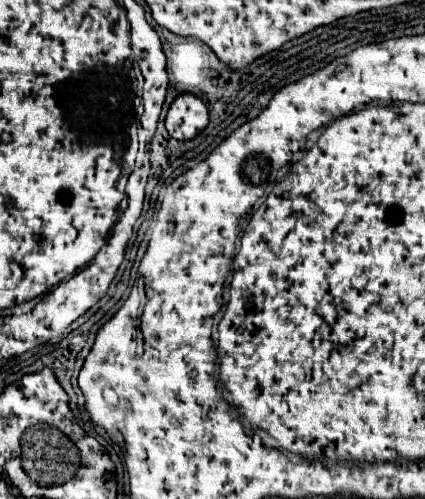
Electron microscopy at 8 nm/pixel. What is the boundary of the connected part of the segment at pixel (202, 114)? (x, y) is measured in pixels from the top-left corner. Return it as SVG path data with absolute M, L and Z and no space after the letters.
M180 94L166 114L166 130L176 140L190 140L208 124L208 112L194 94Z

